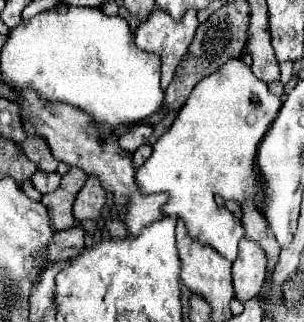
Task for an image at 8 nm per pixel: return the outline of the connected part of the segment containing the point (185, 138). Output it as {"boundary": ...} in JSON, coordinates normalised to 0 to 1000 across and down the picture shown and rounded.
{"boundary":[[[753,183],[740,208],[720,220],[681,233],[661,245],[641,276],[628,283],[615,320],[589,345],[582,370],[569,376],[563,401],[503,450],[503,481],[470,506],[470,519],[451,525],[444,537],[444,568],[470,606],[497,599],[549,599],[556,624],[533,643],[533,661],[543,674],[589,674],[602,680],[615,724],[628,742],[648,742],[668,761],[688,761],[714,773],[747,811],[773,811],[780,792],[780,755],[799,736],[799,693],[747,649],[720,643],[701,618],[707,599],[740,599],[747,587],[747,543],[826,543],[826,606],[832,630],[859,643],[865,618],[865,556],[845,531],[845,463],[878,413],[885,388],[911,363],[924,339],[924,301],[885,289],[878,264],[852,252],[826,208],[813,208],[793,183]]]}

